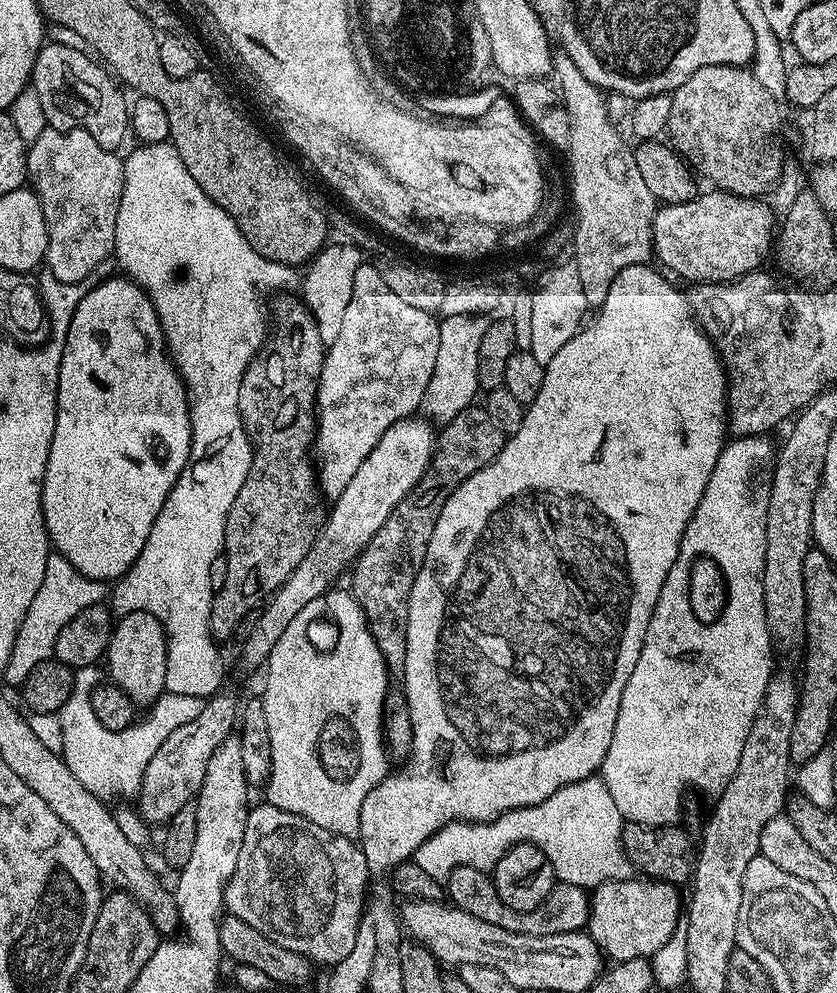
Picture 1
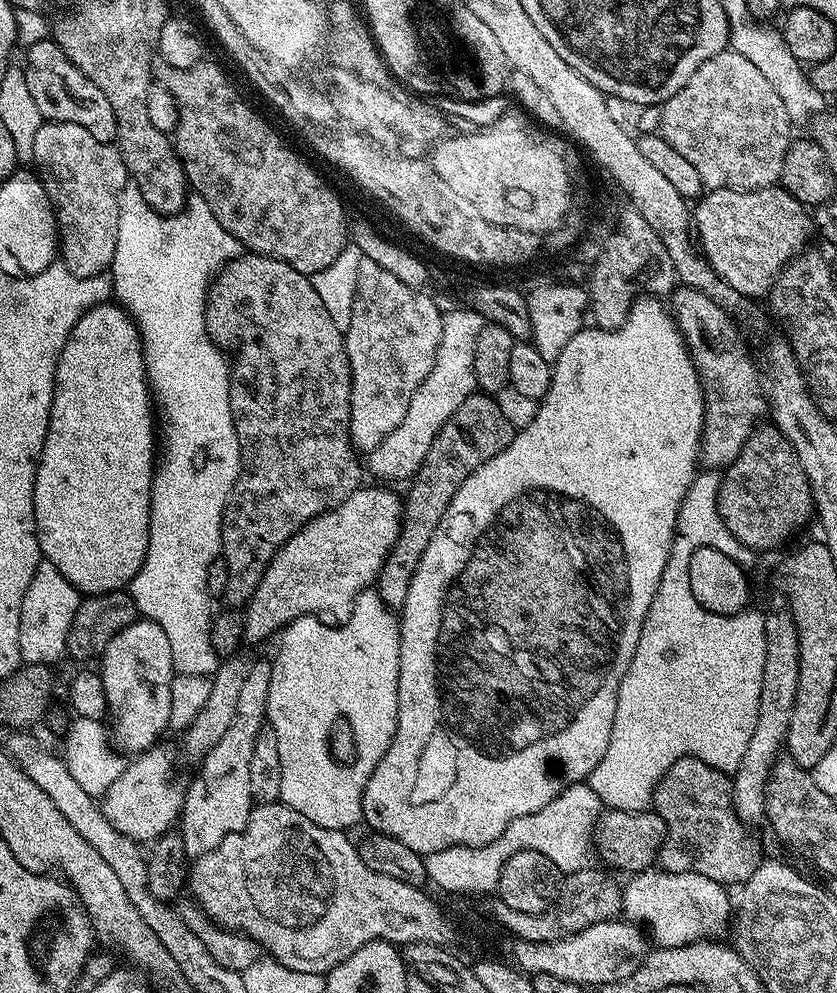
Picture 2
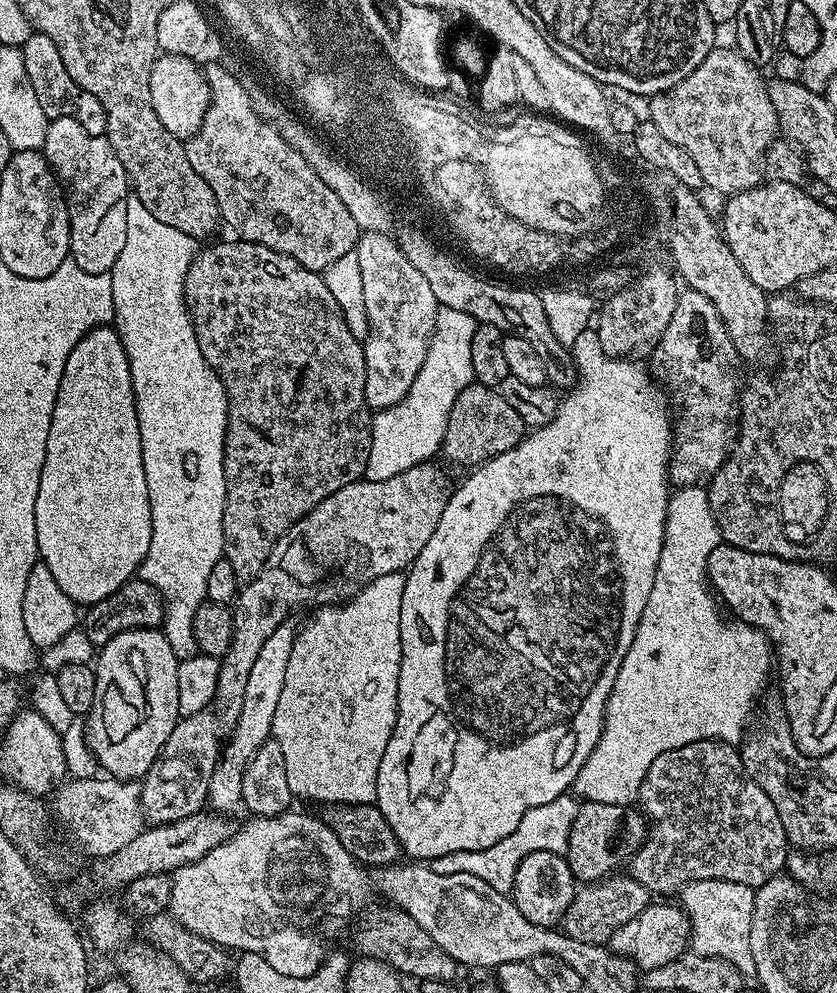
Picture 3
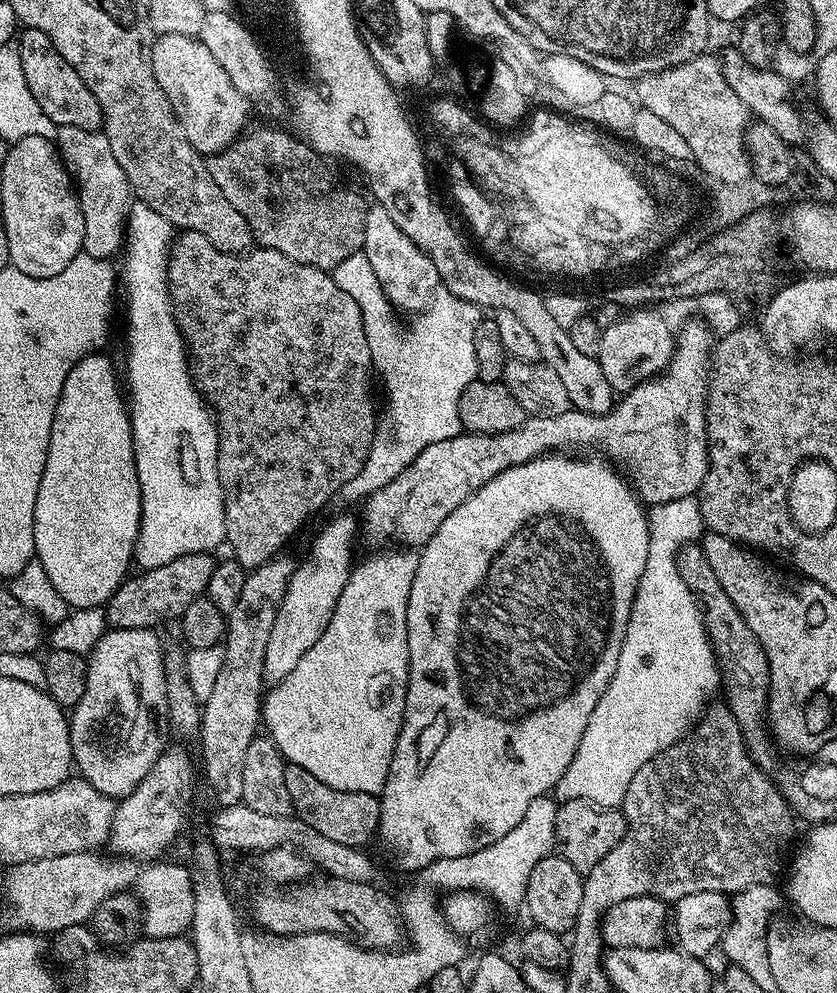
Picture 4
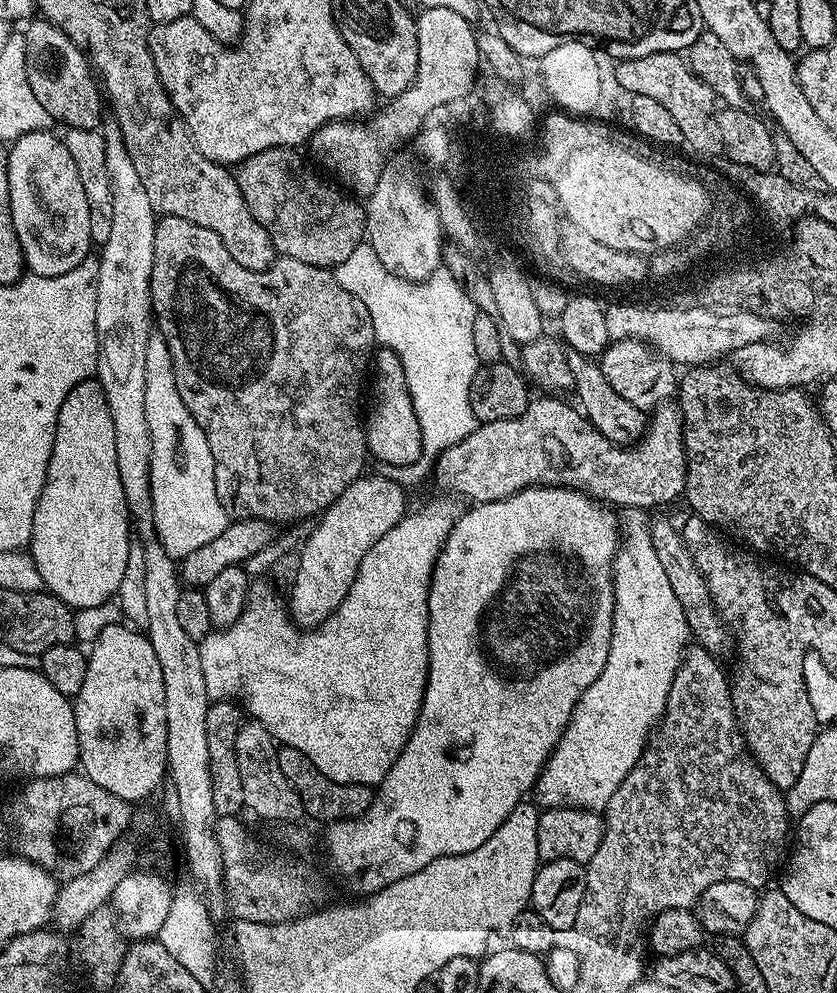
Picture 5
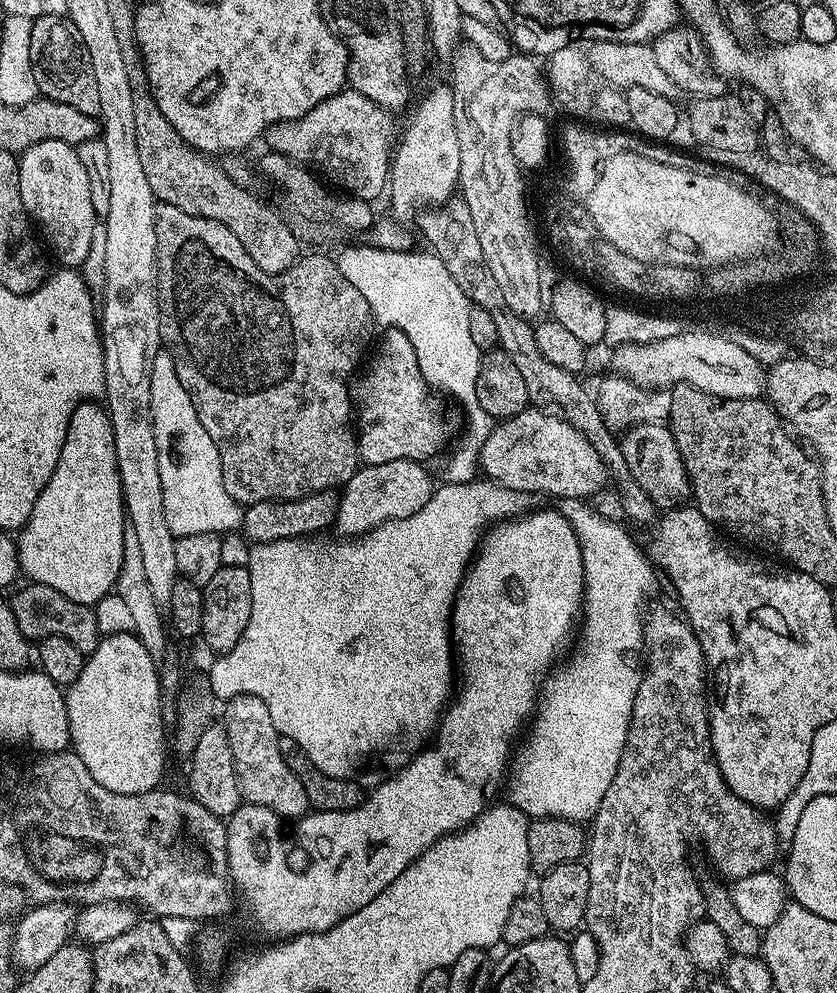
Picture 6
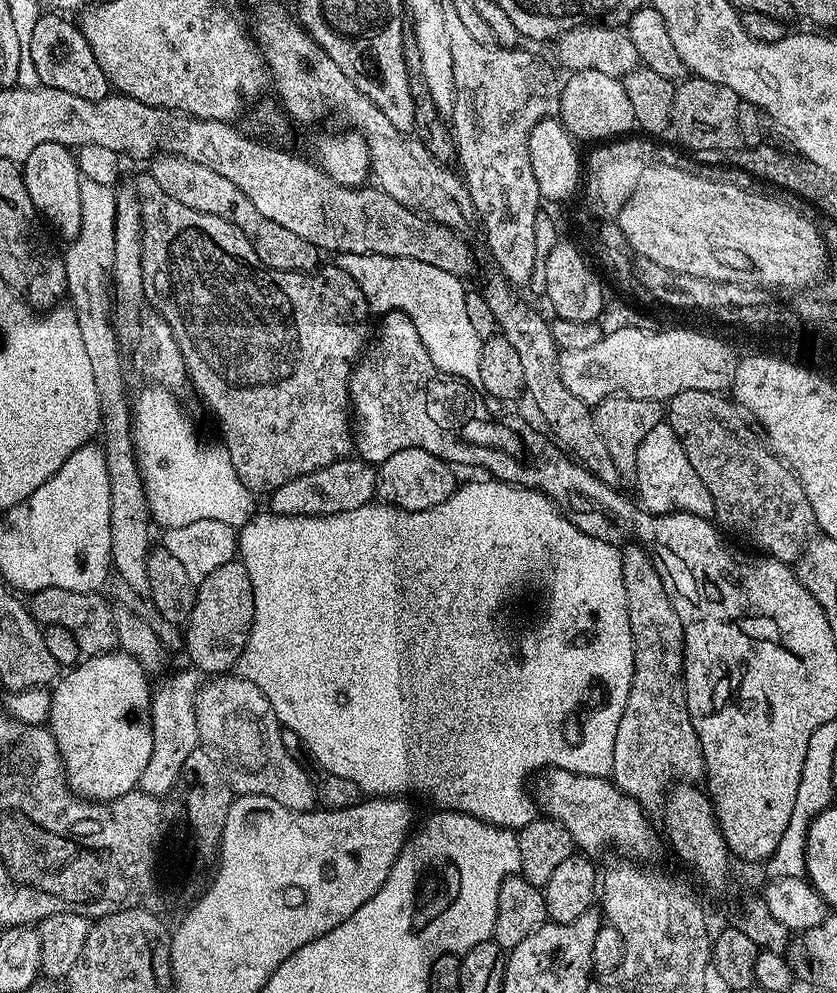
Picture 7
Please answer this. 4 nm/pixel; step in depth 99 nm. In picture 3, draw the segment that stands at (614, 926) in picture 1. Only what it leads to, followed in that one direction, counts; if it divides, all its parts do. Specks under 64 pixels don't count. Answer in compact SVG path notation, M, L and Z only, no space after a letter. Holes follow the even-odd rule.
M699 880L681 888L678 904L690 929L691 951L698 956L722 958L736 967L741 976L755 977L754 956L750 954L750 918L755 897L756 889L725 880Z

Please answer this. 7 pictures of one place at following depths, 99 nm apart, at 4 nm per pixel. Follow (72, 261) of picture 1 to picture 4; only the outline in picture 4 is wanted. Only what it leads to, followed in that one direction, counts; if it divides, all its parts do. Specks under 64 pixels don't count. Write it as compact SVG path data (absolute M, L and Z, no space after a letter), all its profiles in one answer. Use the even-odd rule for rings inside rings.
M60 126L56 129L54 143L59 149L65 167L71 172L75 189L79 193L82 217L85 219L83 255L93 256L99 260L108 260L112 258L119 246L121 249L126 236L124 229L126 204L124 208L124 202L126 194L128 195L130 190L126 174L122 170L122 166L118 166L118 158L114 158L114 150L110 150L110 142L105 138L103 131L91 132L90 130L82 130L78 126Z

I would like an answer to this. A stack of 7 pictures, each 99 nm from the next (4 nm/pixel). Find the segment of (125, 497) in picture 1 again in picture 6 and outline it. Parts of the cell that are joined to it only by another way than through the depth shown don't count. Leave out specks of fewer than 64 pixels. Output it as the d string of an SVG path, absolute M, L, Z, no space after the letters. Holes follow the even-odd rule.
M85 402L74 410L58 466L38 494L30 518L19 529L20 571L33 584L51 586L74 602L95 606L115 589L125 527L112 423L99 403Z

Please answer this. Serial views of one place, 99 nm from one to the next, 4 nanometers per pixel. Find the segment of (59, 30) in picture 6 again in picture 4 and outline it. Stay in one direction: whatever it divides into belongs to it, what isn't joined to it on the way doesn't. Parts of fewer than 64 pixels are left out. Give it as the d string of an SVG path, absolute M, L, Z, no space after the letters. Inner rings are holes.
M25 27L19 33L18 43L26 86L30 86L30 94L38 98L38 106L46 110L46 118L50 118L57 126L78 126L91 132L101 131L102 117L94 94L90 94L86 82L78 78L74 66L58 52L52 39L42 30Z

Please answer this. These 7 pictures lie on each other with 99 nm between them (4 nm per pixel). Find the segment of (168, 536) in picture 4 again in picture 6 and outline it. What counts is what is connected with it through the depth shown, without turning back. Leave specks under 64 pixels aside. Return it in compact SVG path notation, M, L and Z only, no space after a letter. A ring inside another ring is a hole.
M160 351L150 370L150 406L154 422L154 438L158 446L158 474L162 479L162 502L166 506L166 526L173 536L194 534L225 534L231 528L239 529L244 518L244 508L230 498L222 482L222 462L210 434L206 434L190 394L178 382L174 358Z

